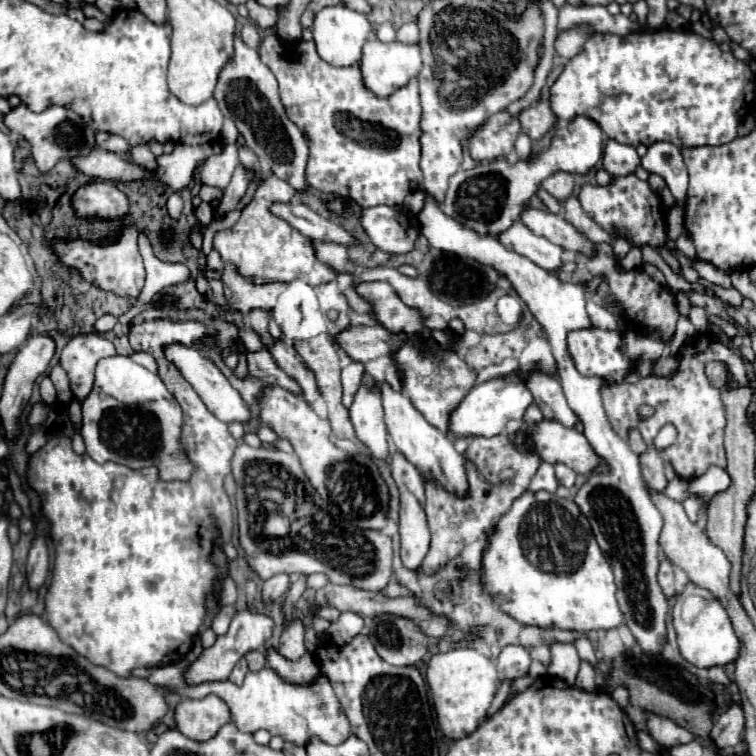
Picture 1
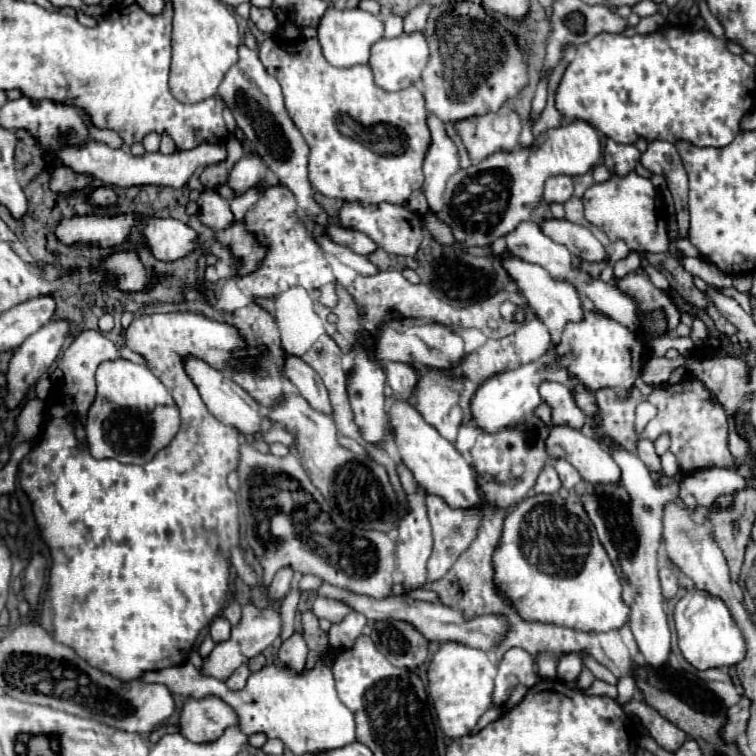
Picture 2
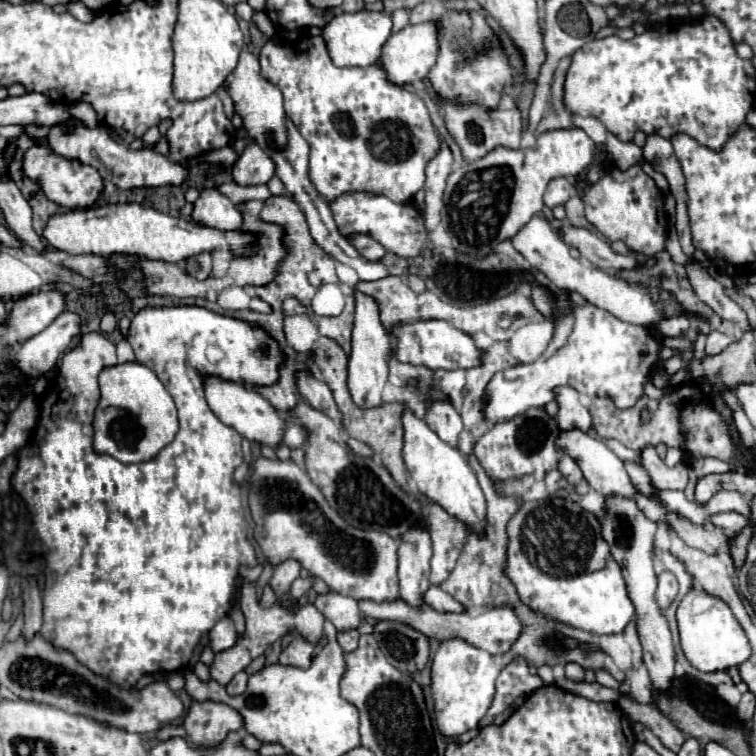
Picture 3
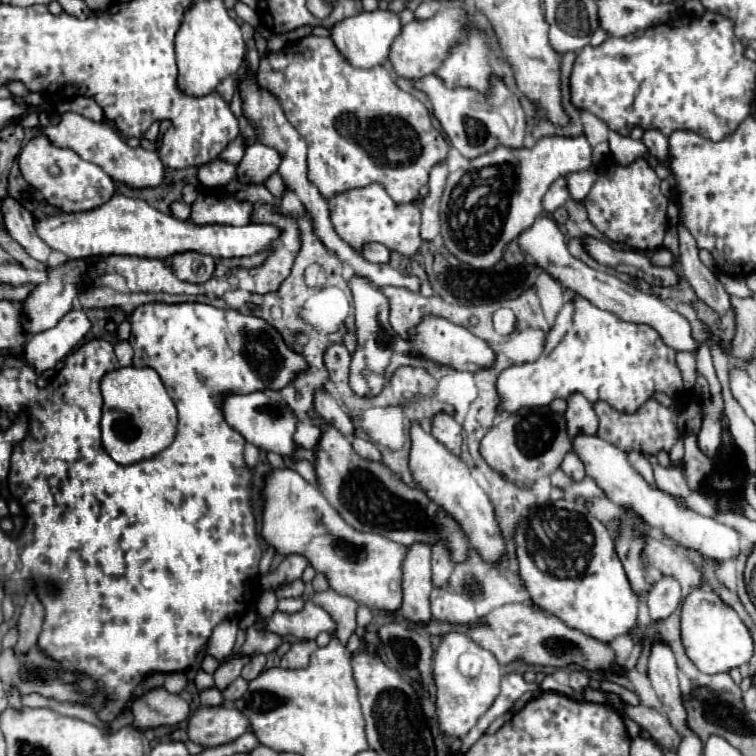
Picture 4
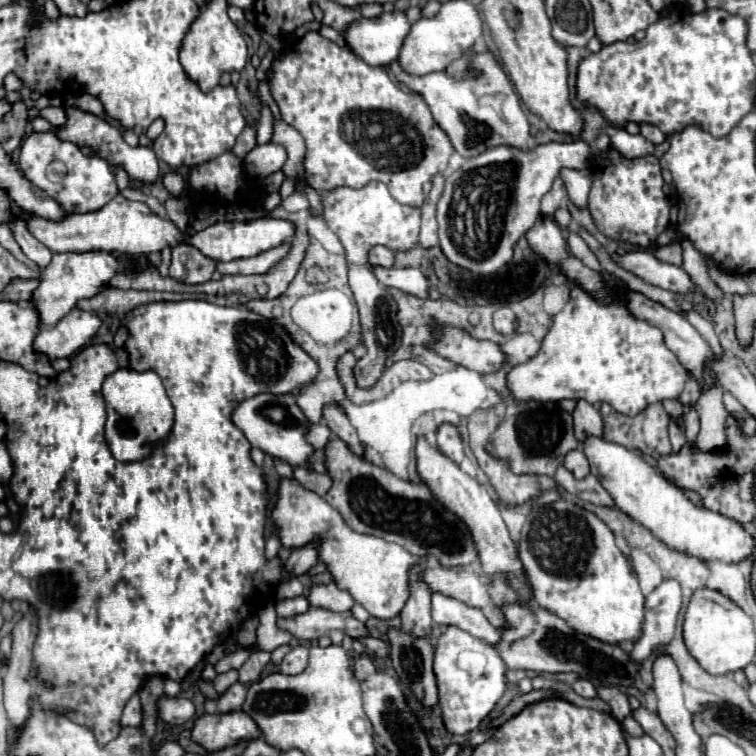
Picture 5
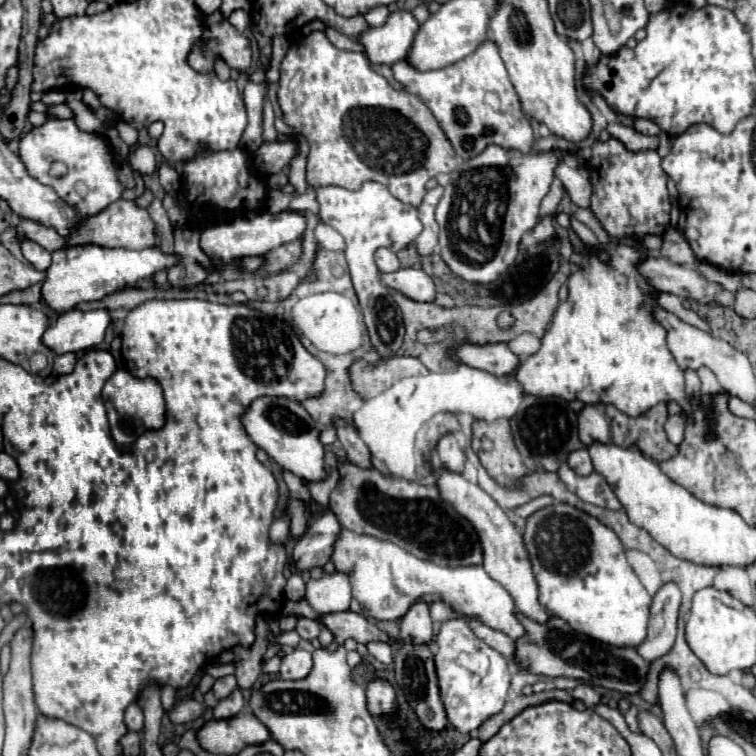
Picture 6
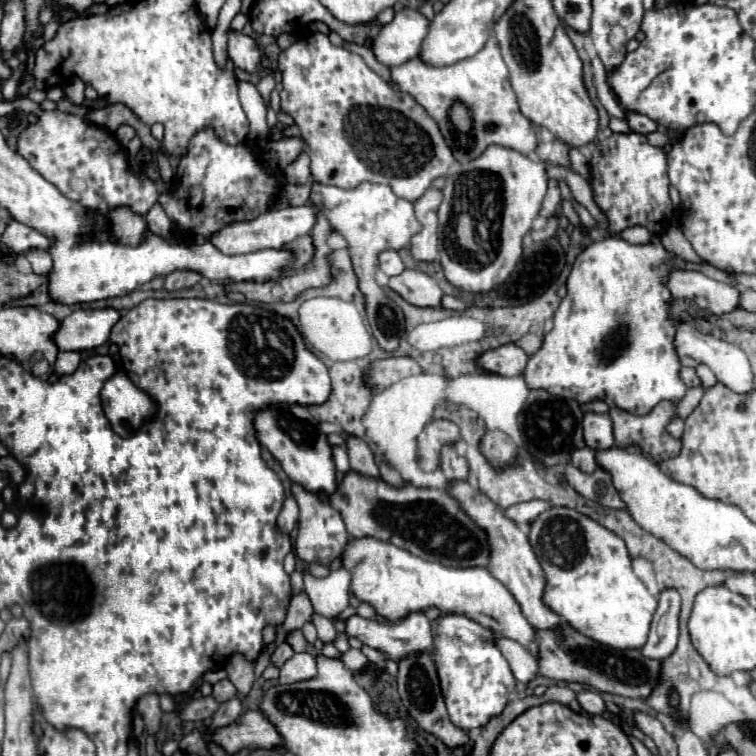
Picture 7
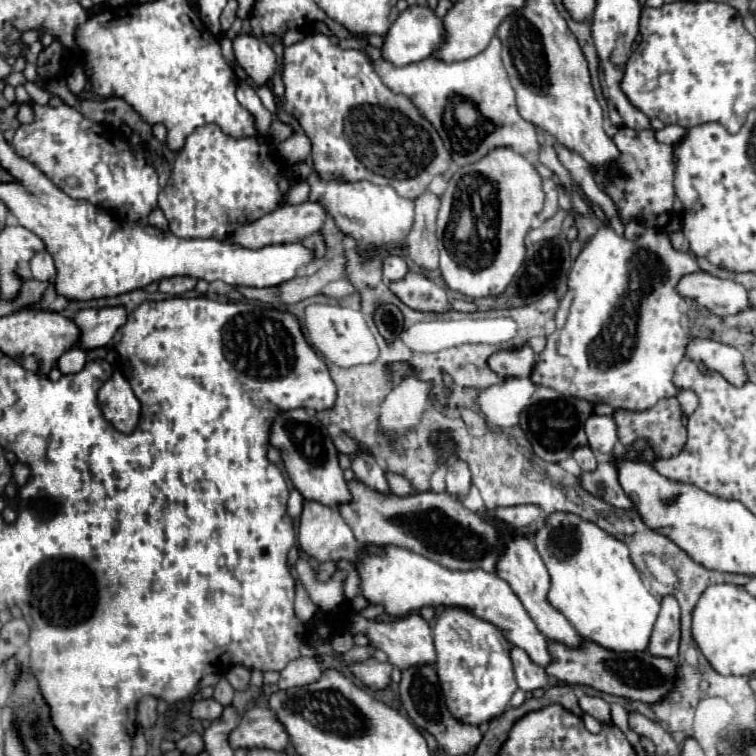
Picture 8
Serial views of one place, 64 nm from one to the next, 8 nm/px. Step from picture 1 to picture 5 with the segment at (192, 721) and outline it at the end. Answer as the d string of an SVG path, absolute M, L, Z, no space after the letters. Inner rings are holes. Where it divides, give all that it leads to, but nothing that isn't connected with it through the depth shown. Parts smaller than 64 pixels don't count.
M242 710L226 714L202 714L192 728L192 740L208 752L222 750L244 738L254 740L260 736L256 722Z

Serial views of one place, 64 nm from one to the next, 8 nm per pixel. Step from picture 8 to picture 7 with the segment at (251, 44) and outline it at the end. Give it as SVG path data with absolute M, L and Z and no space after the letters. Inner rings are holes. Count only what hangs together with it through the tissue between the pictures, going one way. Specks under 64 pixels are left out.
M228 30L228 56L236 68L242 68L246 72L258 72L258 66L262 62L262 52L254 40L234 30Z

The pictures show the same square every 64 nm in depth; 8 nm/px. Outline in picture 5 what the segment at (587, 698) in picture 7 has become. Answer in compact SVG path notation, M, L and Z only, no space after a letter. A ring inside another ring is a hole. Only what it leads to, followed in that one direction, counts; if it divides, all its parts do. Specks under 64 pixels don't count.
M578 678L574 684L572 684L572 690L584 698L596 698L596 688L592 686L592 682L588 678Z

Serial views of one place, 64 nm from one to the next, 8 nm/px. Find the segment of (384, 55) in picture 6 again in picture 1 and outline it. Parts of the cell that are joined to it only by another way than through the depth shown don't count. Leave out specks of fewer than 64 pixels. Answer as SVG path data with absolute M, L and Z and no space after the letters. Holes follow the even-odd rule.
M328 6L316 14L312 24L312 36L320 58L332 66L354 66L362 56L362 46L368 36L374 34L372 24L362 12L350 10L346 6Z

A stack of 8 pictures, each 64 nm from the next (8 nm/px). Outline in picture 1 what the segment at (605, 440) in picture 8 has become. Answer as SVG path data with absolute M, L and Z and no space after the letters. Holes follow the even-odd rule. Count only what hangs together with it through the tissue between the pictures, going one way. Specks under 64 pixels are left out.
M532 370L526 376L528 376L528 380L524 380L524 384L528 384L528 388L532 388L532 396L536 396L534 404L542 410L544 418L558 420L564 426L574 426L578 422L576 414L568 408L562 386L556 378L548 376L540 370Z

